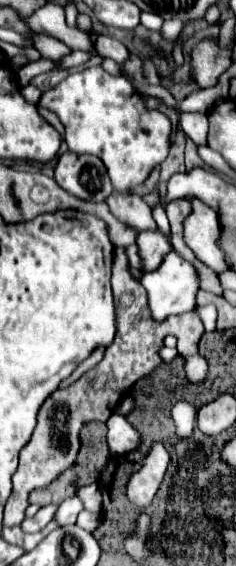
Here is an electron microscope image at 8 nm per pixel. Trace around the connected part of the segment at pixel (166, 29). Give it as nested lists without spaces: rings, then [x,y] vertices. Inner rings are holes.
[[[166,20],[164,26],[162,26],[162,34],[164,34],[164,40],[168,42],[176,42],[176,38],[180,36],[184,28],[184,22],[176,22],[176,20]]]

